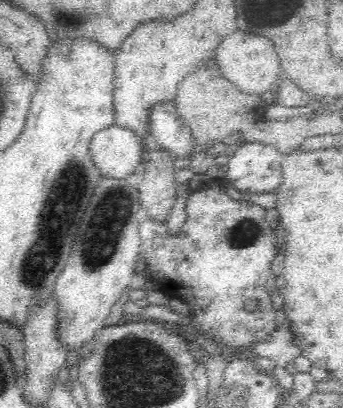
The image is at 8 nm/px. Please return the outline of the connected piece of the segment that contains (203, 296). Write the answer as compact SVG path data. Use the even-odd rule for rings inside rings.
M218 182L191 194L186 203L187 219L181 231L172 238L169 236L166 222L160 223L143 215L140 218L140 255L145 259L145 265L149 269L147 273L151 275L155 287L161 289L163 293L169 291L171 295L175 293L177 297L189 301L191 307L195 309L193 315L202 333L213 335L214 343L218 347L244 346L244 343L249 343L249 339L253 343L265 340L265 337L271 335L278 327L273 303L269 298L271 293L267 291L265 283L271 273L276 271L274 268L271 269L271 261L274 261L279 249L273 231L274 225L266 222L266 210L247 201L231 199L227 195L225 186L220 187ZM253 300L257 301L255 309L251 307Z

